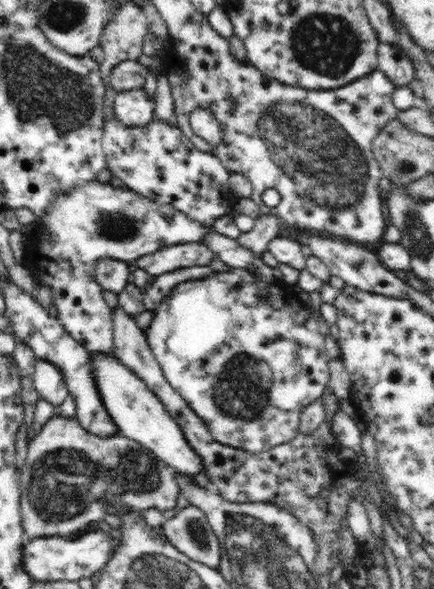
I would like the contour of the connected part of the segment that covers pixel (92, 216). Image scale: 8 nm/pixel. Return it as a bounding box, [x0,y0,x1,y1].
[22,180,215,356]

